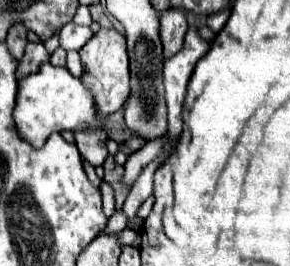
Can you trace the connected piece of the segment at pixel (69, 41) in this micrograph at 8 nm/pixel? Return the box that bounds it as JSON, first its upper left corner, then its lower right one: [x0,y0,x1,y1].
[59,23,93,51]

